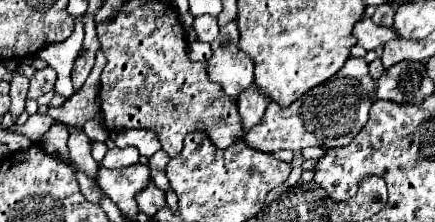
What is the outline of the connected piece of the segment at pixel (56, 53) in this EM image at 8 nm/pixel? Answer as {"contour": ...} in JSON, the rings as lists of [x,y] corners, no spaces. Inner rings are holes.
{"contour":[[[76,17],[76,29],[74,33],[64,41],[64,43],[54,43],[54,45],[44,45],[36,57],[46,61],[48,67],[52,67],[58,75],[56,85],[54,85],[54,93],[64,95],[66,99],[72,97],[74,89],[72,89],[72,81],[70,81],[70,73],[74,67],[74,61],[78,57],[78,51],[82,47],[82,39],[84,39],[84,25],[82,25],[82,17]]]}

